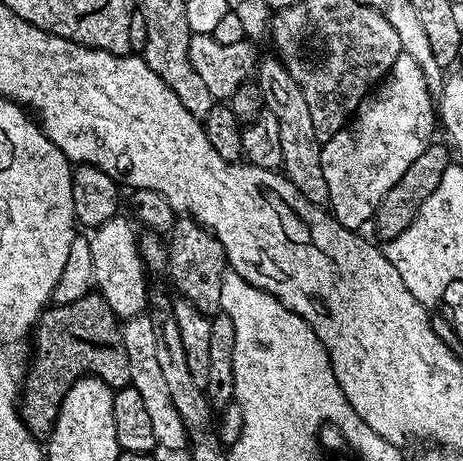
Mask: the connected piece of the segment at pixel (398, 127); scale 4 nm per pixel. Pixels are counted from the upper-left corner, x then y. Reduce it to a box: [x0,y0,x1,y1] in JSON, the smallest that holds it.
[321,51,435,230]

